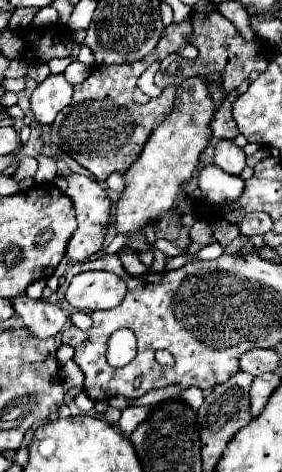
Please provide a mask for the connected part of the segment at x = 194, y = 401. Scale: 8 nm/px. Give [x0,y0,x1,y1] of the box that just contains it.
[177,387,203,409]

